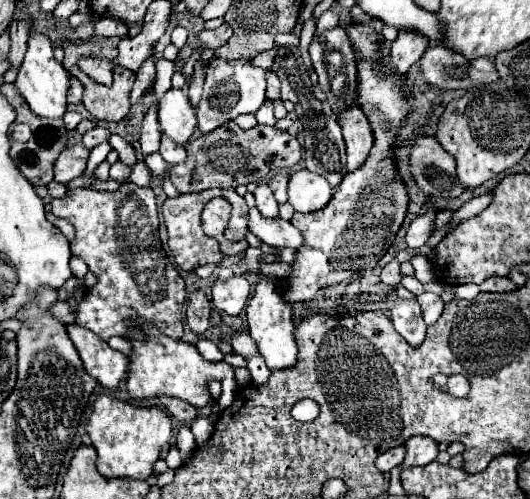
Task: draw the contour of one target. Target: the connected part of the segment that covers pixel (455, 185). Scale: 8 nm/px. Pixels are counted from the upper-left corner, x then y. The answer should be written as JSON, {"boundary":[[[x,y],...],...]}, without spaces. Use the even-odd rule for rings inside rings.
{"boundary":[[[418,136],[408,154],[416,186],[428,196],[456,198],[464,192],[454,174],[454,158],[432,136]]]}

